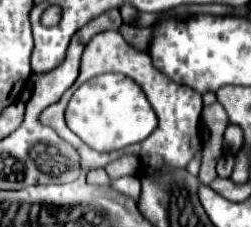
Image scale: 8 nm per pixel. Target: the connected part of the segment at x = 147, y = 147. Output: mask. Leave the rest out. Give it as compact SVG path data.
M102 32L100 36L92 38L90 44L86 46L84 54L82 54L82 68L80 68L80 76L74 82L72 88L68 88L64 92L64 96L48 106L42 114L40 120L48 126L52 126L56 130L58 136L62 136L64 140L68 140L72 146L74 144L84 144L78 136L74 136L74 132L66 126L64 122L64 110L66 104L70 102L72 94L78 90L80 84L84 84L86 80L104 74L104 72L118 72L118 74L126 74L128 78L132 78L146 94L146 98L150 100L156 116L158 116L158 128L144 140L138 144L132 144L120 152L110 152L110 154L100 154L96 150L92 150L90 146L84 148L76 148L80 154L80 164L82 164L82 176L86 176L90 170L94 170L94 166L108 166L110 162L118 160L124 154L134 154L136 158L142 160L142 170L144 172L170 172L170 170L178 170L178 168L186 168L188 162L196 156L197 152L202 148L202 141L199 137L199 120L202 112L202 96L188 88L188 86L180 86L174 80L170 80L168 76L164 76L160 70L154 68L152 58L148 52L140 52L136 48L132 48L130 44L126 44L126 40L120 36L120 32Z

